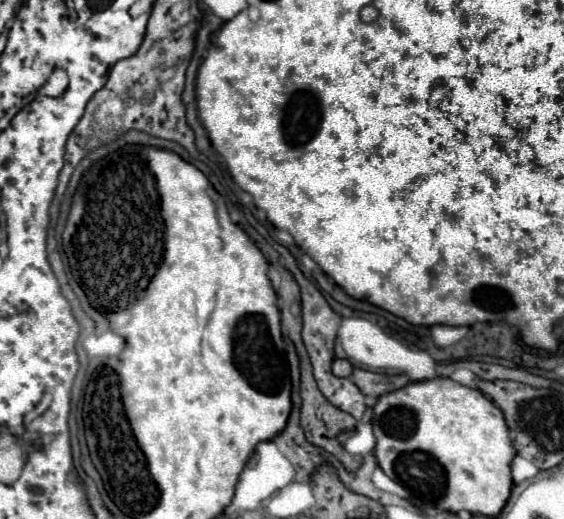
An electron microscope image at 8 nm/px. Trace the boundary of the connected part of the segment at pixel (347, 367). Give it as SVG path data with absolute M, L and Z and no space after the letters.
M335 358L333 360L333 374L339 376L339 378L349 378L353 372L353 366L349 360L343 360L343 358Z

